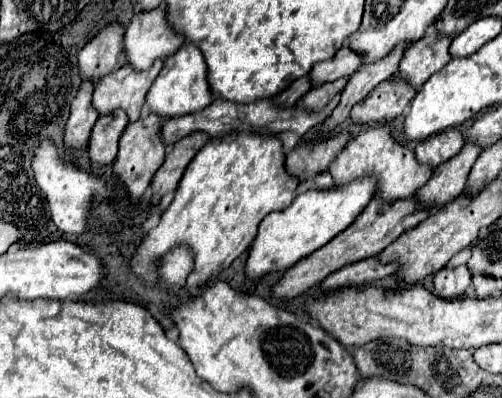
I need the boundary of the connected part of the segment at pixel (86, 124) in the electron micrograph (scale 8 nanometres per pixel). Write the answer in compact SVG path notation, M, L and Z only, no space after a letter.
M85 80L81 84L75 100L71 102L71 116L69 116L69 122L65 128L65 146L83 148L89 142L91 128L99 118L99 112L91 104L93 88L95 86L91 84L91 80Z

